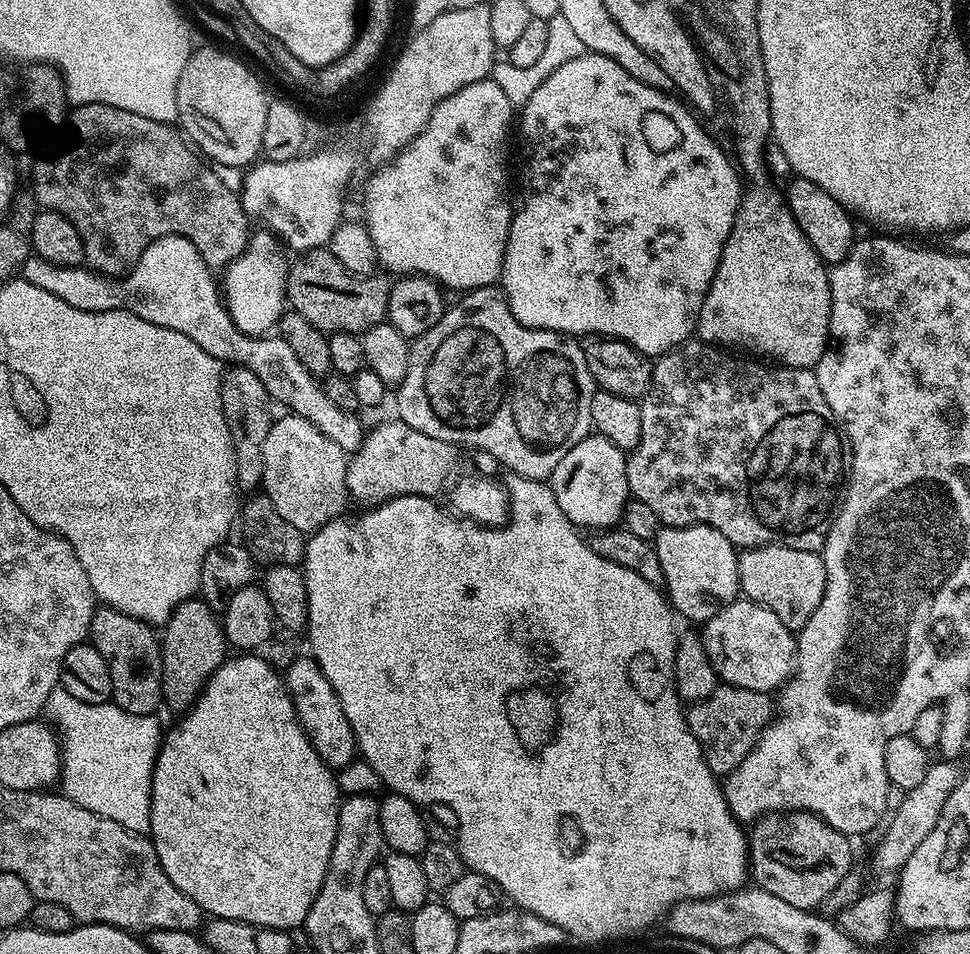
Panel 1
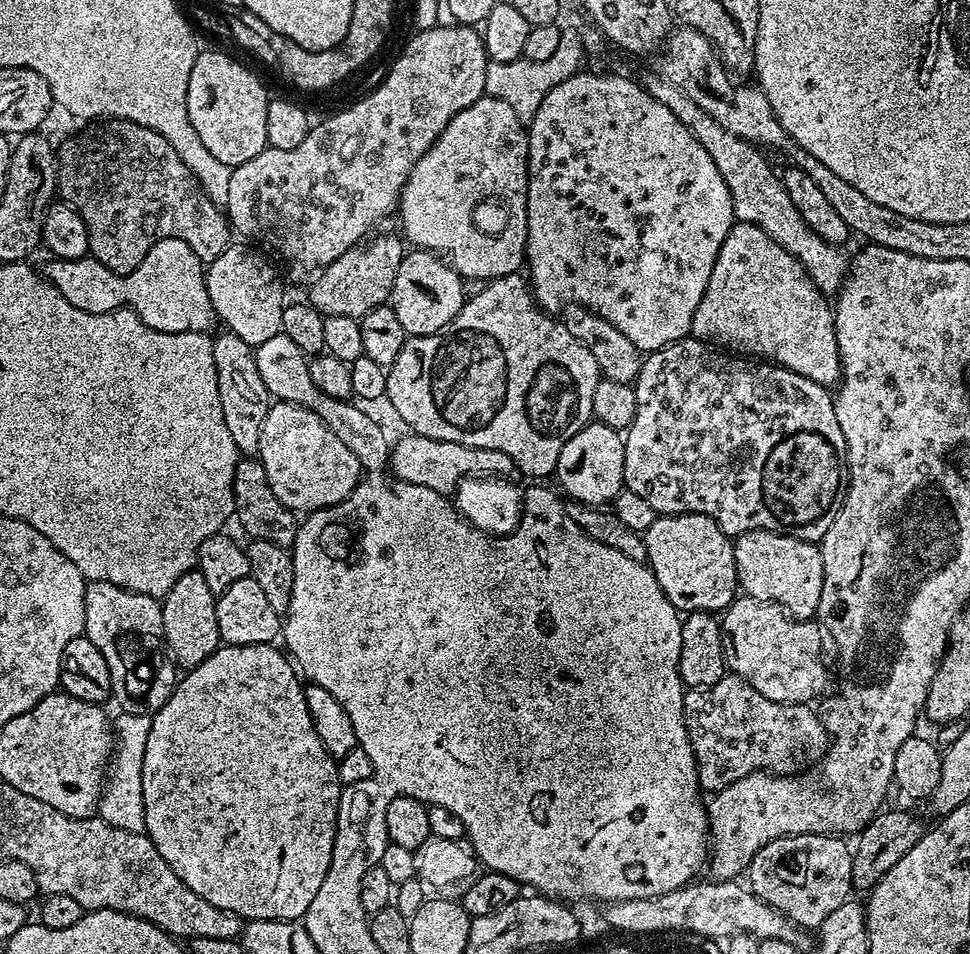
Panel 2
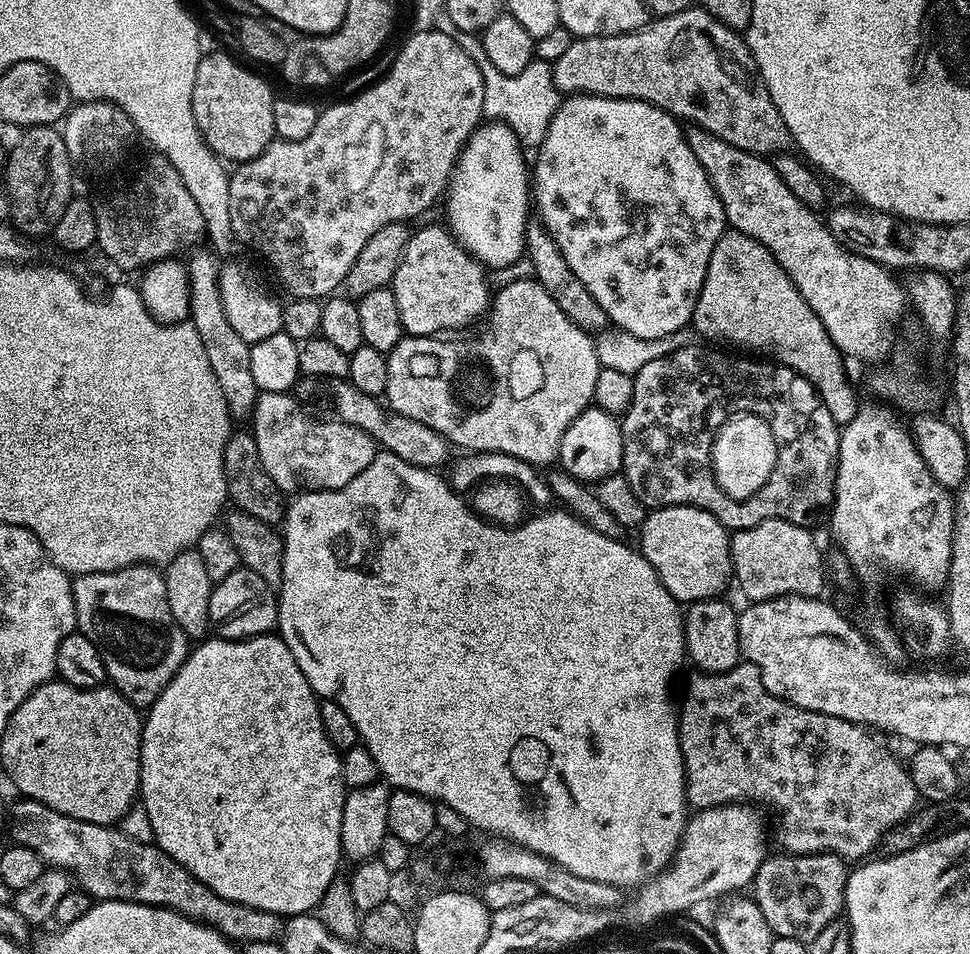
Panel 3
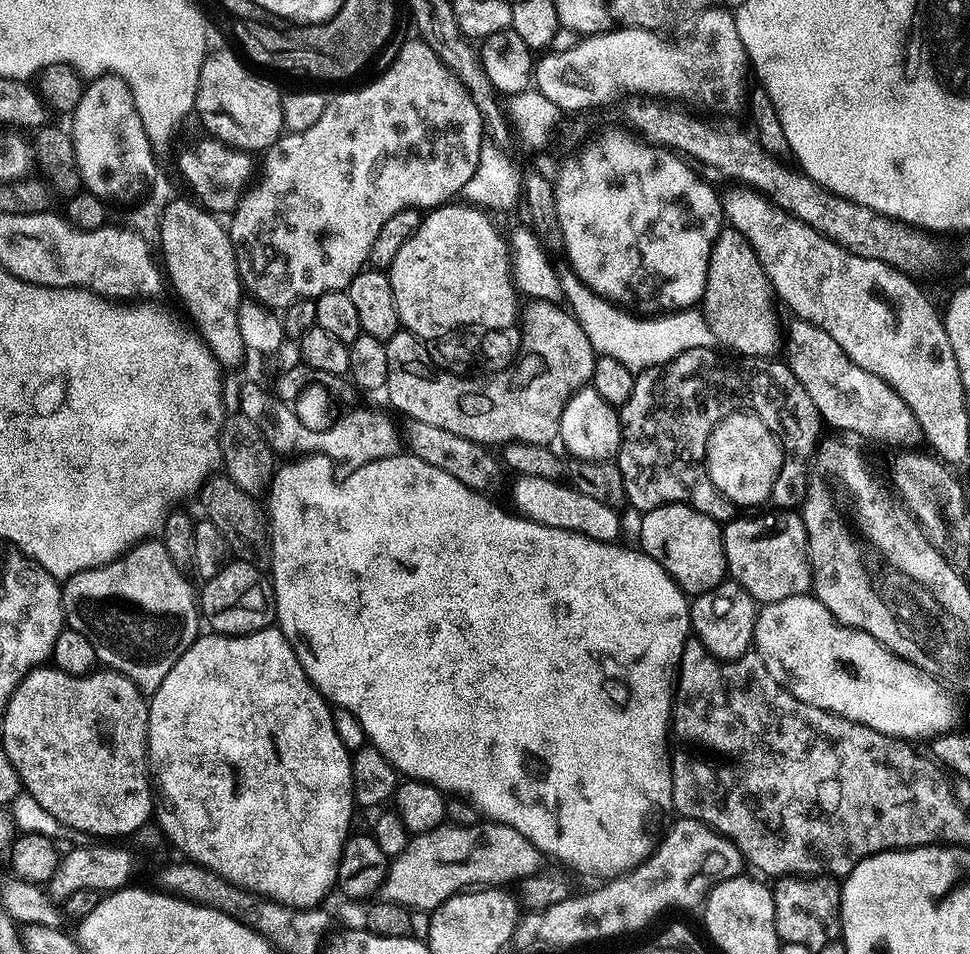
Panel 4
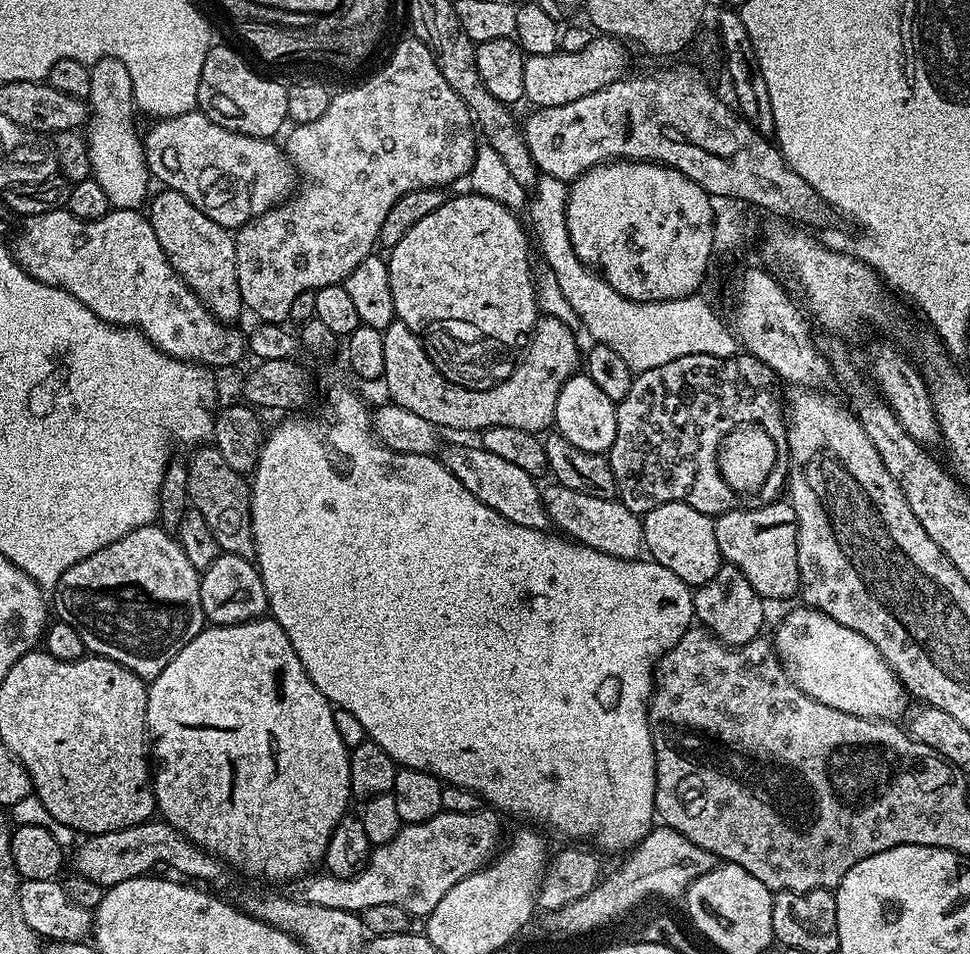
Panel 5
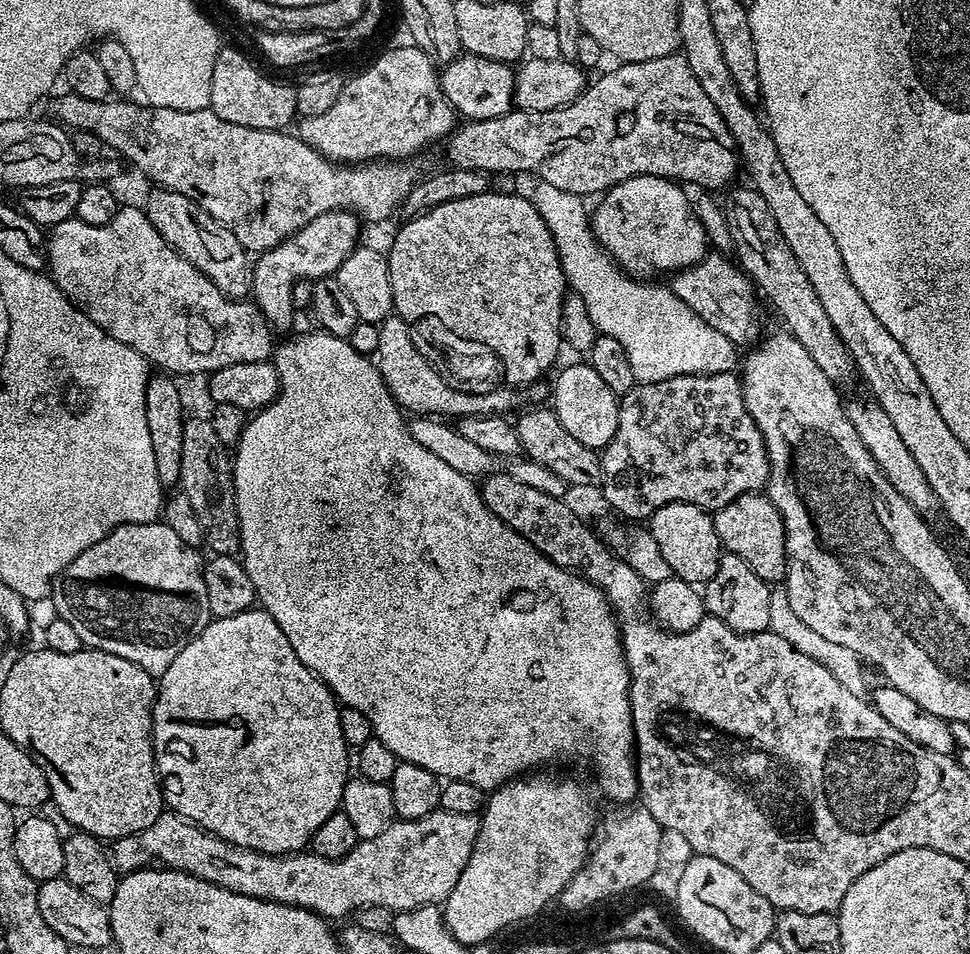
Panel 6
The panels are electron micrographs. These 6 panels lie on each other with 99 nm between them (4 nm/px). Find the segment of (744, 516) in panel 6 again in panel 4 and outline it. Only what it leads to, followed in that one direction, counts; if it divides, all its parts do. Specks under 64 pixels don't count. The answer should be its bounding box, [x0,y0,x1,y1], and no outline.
[722,510,812,605]

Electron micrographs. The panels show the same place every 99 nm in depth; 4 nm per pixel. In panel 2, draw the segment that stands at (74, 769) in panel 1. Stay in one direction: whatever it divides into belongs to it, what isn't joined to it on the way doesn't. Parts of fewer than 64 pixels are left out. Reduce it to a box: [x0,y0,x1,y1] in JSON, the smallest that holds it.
[98,712,151,833]

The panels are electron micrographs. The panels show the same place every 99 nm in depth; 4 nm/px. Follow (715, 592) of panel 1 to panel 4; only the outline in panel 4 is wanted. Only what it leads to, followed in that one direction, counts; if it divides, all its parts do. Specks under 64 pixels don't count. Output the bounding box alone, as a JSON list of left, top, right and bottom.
[639,504,728,597]

